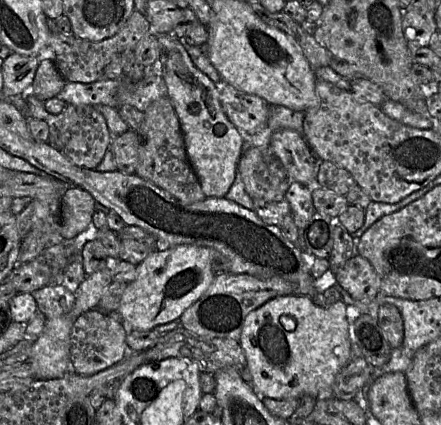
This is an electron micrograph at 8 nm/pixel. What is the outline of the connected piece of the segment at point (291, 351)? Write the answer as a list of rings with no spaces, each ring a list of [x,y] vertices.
[[[294,294],[272,298],[256,310],[249,313],[245,319],[239,343],[244,351],[247,360],[247,364],[251,373],[250,385],[254,389],[254,391],[261,398],[289,399],[301,398],[306,395],[312,396],[316,400],[332,398],[333,384],[336,376],[351,360],[352,332],[350,332],[350,325],[346,318],[346,307],[347,305],[343,301],[338,301],[329,306],[321,307],[315,304],[309,297]]]

